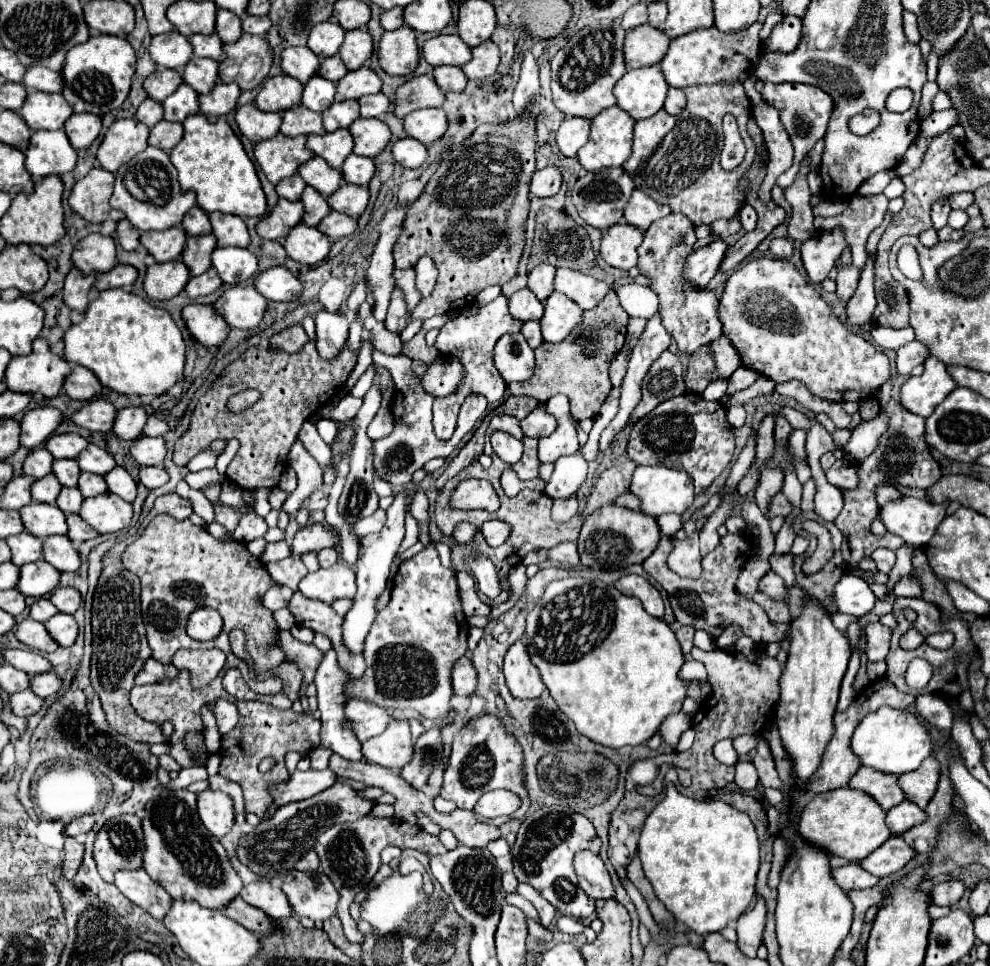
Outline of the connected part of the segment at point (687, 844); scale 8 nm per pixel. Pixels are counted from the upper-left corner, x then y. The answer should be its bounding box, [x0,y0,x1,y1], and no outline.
[637,788,759,936]

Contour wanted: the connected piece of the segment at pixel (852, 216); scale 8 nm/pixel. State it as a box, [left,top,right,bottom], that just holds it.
[815,194,889,270]

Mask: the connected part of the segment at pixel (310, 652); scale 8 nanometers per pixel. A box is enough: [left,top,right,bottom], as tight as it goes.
[277,630,323,698]

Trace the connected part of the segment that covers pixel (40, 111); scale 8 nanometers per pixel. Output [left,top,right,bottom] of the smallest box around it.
[19,92,73,130]

